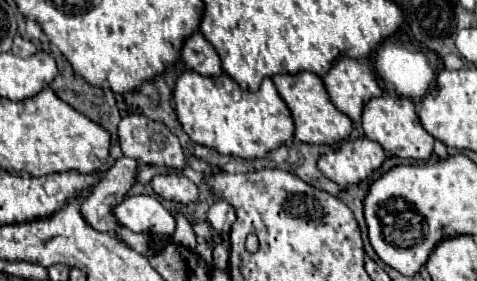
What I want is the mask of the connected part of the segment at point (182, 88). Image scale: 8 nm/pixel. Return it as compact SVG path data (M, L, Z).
M183 72L173 86L173 102L187 136L195 144L209 146L219 154L261 158L293 138L291 112L277 94L271 78L263 78L257 92L247 92L227 74L209 78L197 72Z

